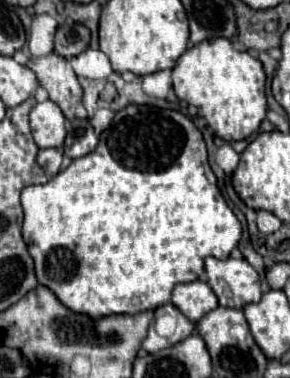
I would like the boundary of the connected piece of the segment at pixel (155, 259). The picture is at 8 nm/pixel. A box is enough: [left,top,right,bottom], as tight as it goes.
[21,105,241,319]

